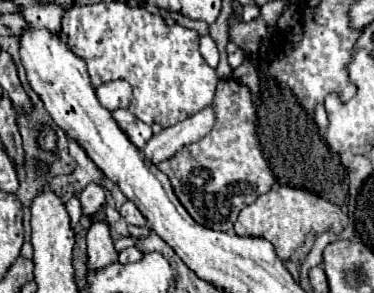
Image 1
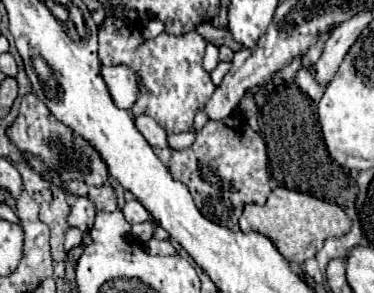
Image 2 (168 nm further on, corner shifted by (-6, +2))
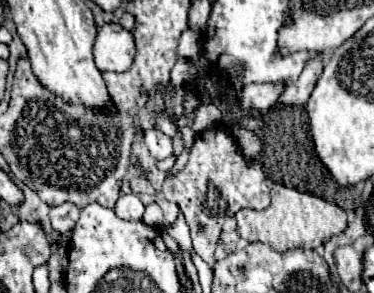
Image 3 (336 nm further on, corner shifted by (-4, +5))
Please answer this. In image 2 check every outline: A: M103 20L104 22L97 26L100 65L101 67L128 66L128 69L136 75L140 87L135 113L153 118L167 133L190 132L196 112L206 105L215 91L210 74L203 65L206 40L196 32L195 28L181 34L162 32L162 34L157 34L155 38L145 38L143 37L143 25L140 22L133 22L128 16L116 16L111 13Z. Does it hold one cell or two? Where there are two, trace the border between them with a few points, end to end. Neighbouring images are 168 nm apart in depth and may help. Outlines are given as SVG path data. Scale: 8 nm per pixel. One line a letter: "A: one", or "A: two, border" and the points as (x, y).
A: one

